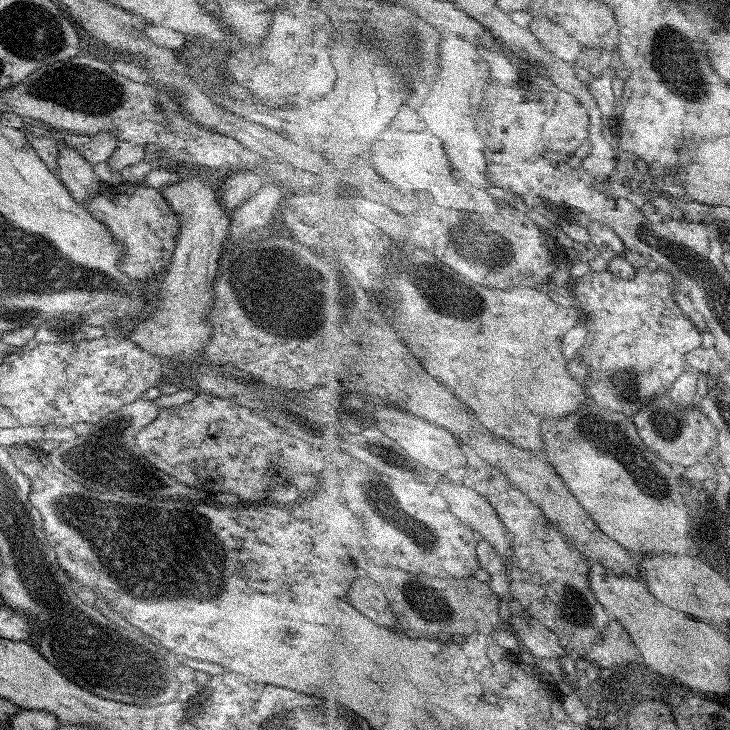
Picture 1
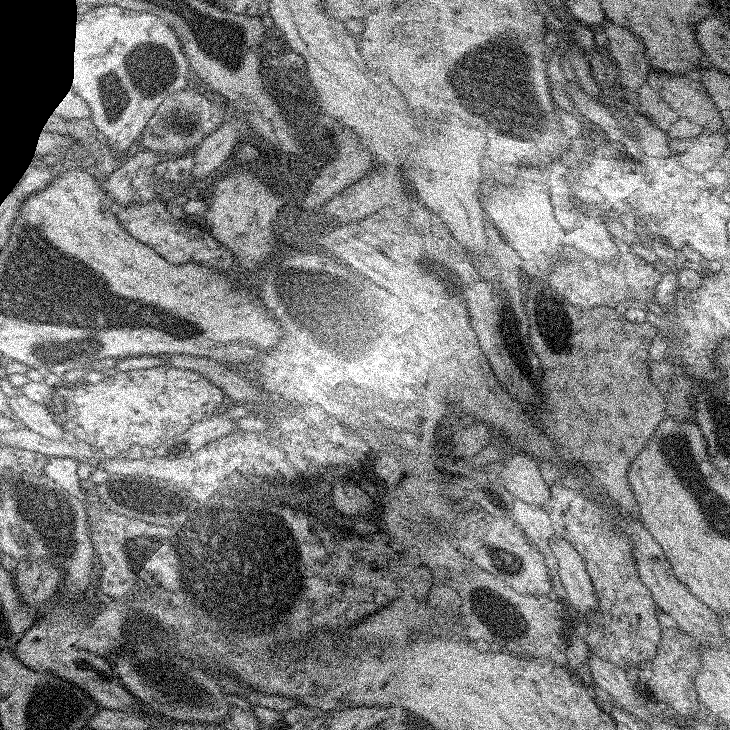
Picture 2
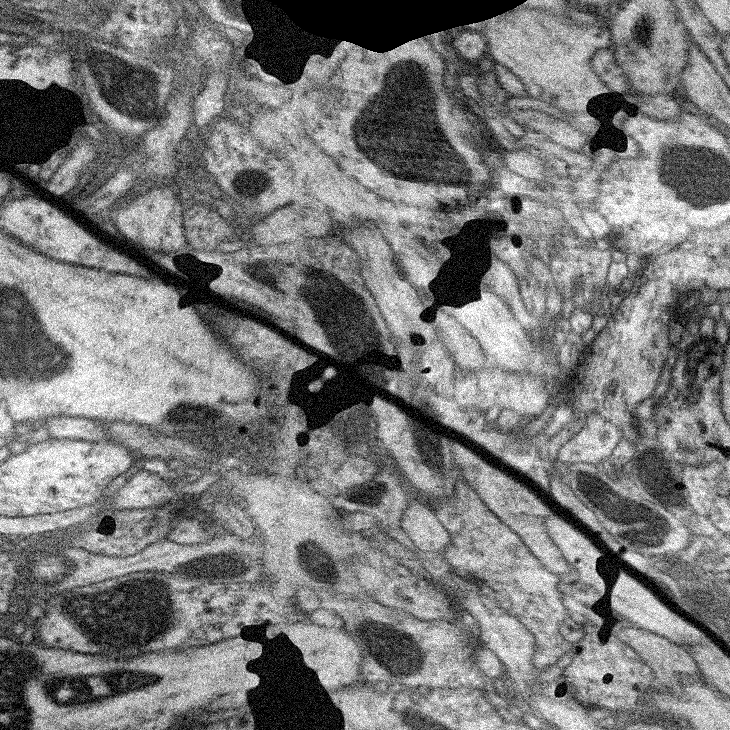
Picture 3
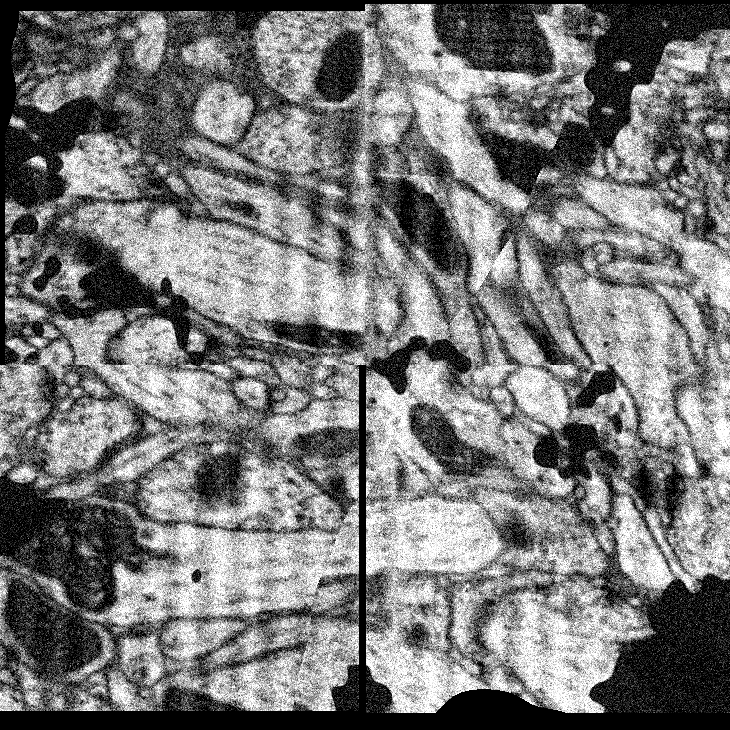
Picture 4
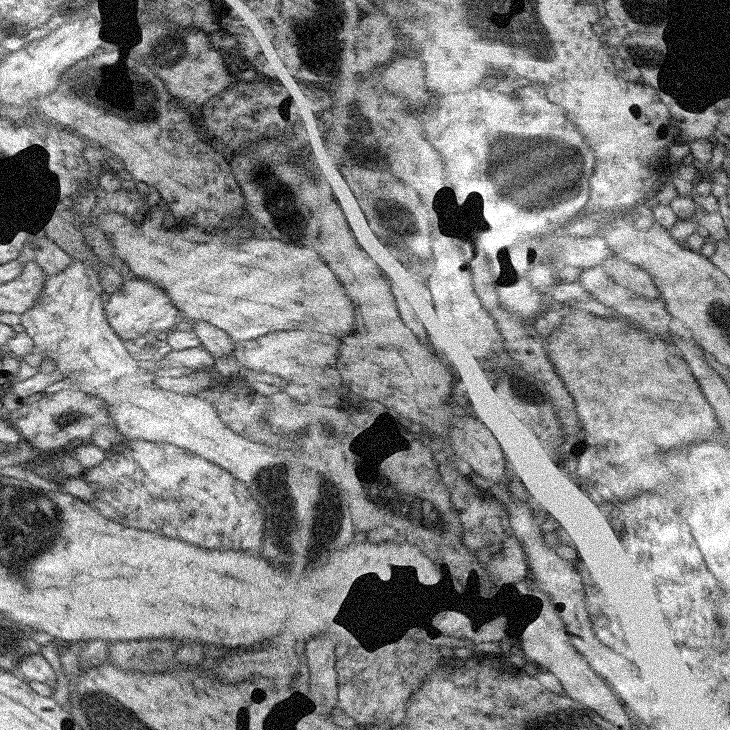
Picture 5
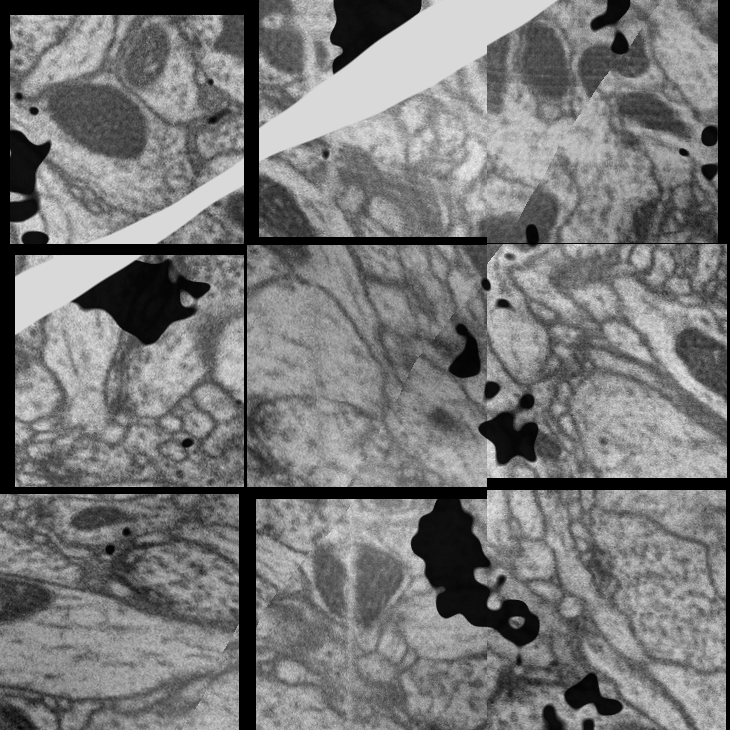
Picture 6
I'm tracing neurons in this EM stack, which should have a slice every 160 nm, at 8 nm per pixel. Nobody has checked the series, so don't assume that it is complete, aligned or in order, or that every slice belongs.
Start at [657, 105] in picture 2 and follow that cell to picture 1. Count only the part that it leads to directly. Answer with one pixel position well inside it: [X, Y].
[554, 38]

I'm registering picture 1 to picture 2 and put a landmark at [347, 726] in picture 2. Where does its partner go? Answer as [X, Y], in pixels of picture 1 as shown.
[279, 695]

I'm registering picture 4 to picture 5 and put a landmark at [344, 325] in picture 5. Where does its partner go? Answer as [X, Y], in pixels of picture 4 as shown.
[406, 330]

